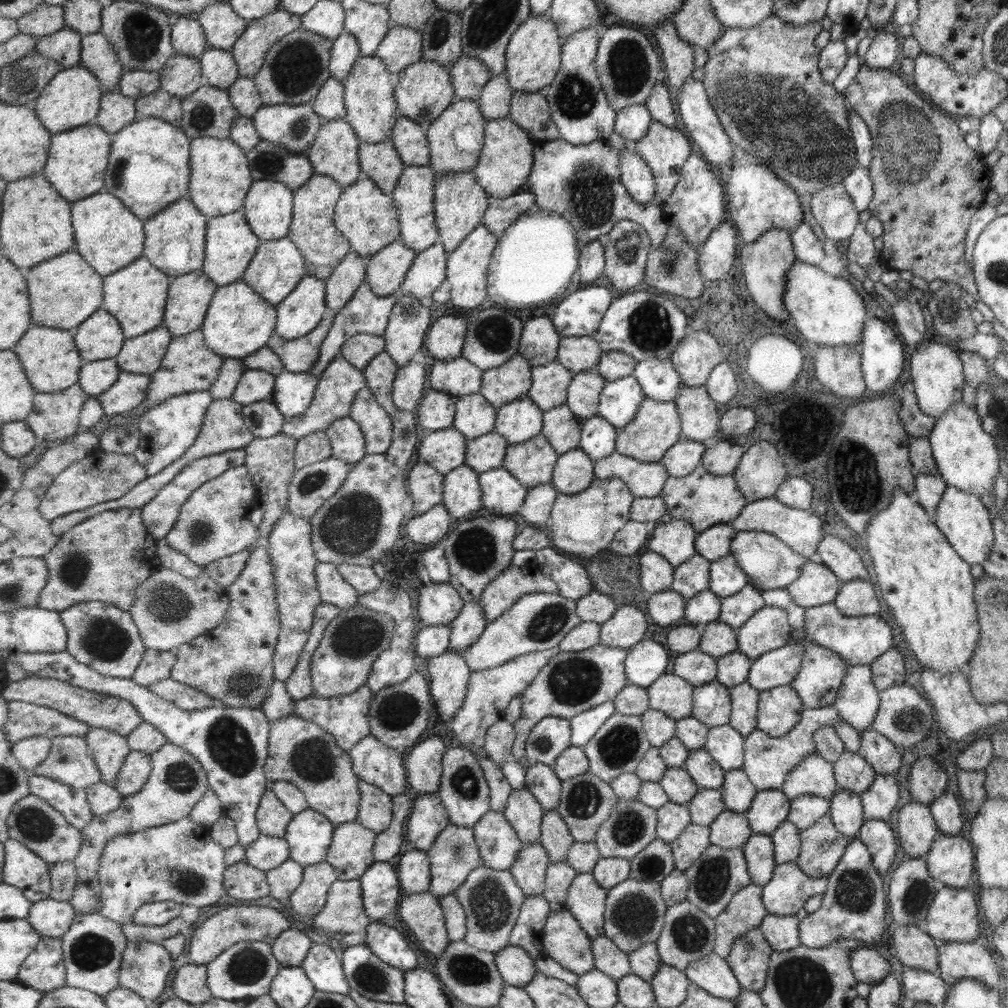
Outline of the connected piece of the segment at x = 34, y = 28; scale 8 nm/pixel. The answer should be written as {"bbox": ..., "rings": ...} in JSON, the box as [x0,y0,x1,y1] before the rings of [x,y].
{"bbox":[18,3,66,39],"rings":[[[44,3],[31,13],[25,14],[18,22],[22,34],[38,39],[53,35],[66,26],[64,5]]]}

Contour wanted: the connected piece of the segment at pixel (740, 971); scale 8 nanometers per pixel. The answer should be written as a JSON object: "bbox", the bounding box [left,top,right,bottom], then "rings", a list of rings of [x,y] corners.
{"bbox":[725,926,772,992],"rings":[[[758,926],[740,934],[732,942],[730,954],[725,960],[735,979],[741,984],[741,989],[757,992],[763,989],[769,955],[772,952]]]}

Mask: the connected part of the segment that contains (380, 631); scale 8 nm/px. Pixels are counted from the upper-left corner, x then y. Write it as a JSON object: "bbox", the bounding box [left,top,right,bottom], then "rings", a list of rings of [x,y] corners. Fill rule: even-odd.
{"bbox":[311,602,395,697],"rings":[[[360,602],[342,613],[331,622],[315,651],[311,674],[314,680],[314,694],[318,697],[354,693],[367,684],[374,662],[379,655],[390,648],[395,635],[395,622],[389,614],[379,614]]]}

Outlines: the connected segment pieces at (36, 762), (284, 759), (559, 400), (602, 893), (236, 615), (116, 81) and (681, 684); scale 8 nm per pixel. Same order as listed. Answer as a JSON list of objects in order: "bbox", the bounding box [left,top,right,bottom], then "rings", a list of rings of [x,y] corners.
[{"bbox":[12,736,52,777],"rings":[[[47,736],[25,738],[12,746],[15,758],[30,777],[36,775],[38,766],[49,756],[52,739]]]},{"bbox":[265,714,362,826],"rings":[[[291,714],[271,725],[271,758],[265,772],[271,781],[287,781],[306,794],[310,808],[330,819],[336,826],[353,822],[358,817],[362,801],[361,780],[354,771],[351,755],[335,742],[334,734],[319,723]]]},{"bbox":[528,359,575,410],"rings":[[[557,359],[545,366],[534,367],[533,384],[528,396],[541,410],[553,410],[568,401],[568,390],[575,375]]]},{"bbox":[567,872,608,939],"rings":[[[592,872],[578,873],[574,878],[568,894],[567,908],[592,939],[605,934],[607,899],[608,889],[597,882]]]},{"bbox":[171,544,281,708],"rings":[[[266,544],[253,550],[247,566],[233,585],[228,587],[231,602],[227,616],[222,624],[210,630],[205,636],[197,637],[191,642],[181,645],[177,650],[178,660],[171,673],[171,678],[193,688],[207,692],[216,703],[233,708],[261,708],[274,684],[274,656],[281,631],[281,618],[275,586],[275,567]]]},{"bbox":[81,33,125,94],"rings":[[[103,33],[83,38],[81,66],[89,69],[100,80],[104,94],[118,90],[125,74],[125,67],[120,62],[117,51]]]},{"bbox":[647,671,696,721],"rings":[[[673,671],[667,672],[647,688],[650,708],[660,710],[676,721],[691,717],[694,713],[696,688],[686,678],[681,678]]]}]

